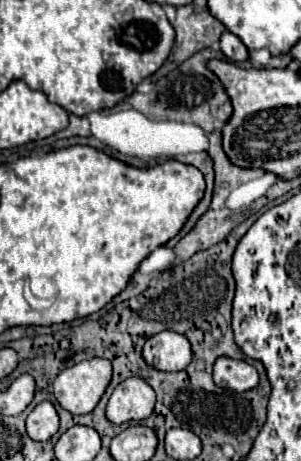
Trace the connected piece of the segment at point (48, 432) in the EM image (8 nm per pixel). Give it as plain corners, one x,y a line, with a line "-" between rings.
40,402
26,418
26,432
32,440
50,440
58,430
58,414
50,402

